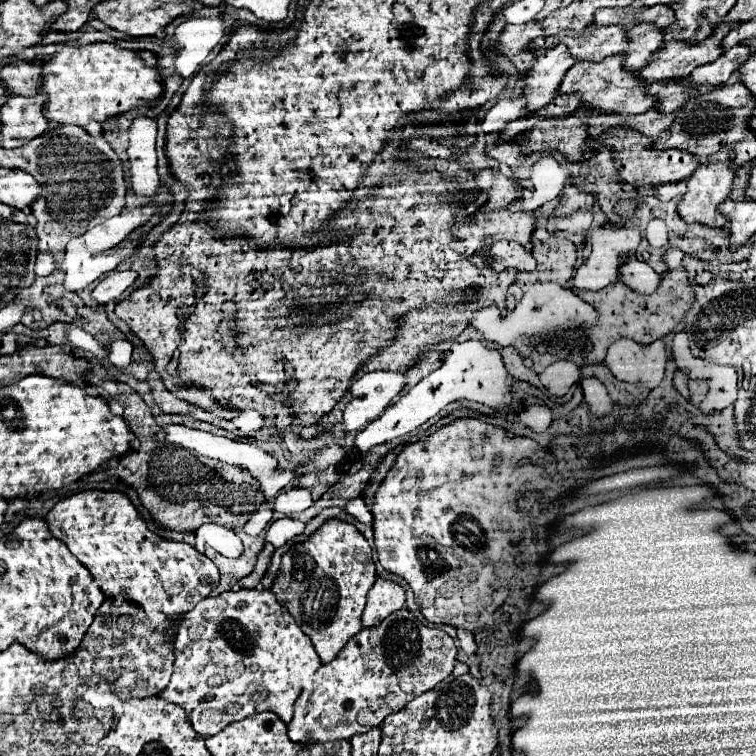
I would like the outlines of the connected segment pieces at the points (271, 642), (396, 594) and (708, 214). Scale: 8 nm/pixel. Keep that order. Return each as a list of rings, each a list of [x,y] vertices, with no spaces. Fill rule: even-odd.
[[[267,589],[225,591],[219,597],[207,597],[199,601],[195,609],[189,611],[189,615],[181,621],[173,643],[173,653],[173,675],[159,697],[167,703],[183,707],[189,721],[193,723],[193,729],[203,737],[219,733],[233,721],[241,721],[263,711],[273,711],[285,723],[289,723],[293,715],[293,703],[303,691],[301,681],[311,677],[321,667],[309,637]]]
[[[377,577],[375,585],[367,593],[367,605],[363,611],[363,627],[375,627],[391,613],[405,607],[405,591],[387,579]]]
[[[719,151],[717,155],[701,159],[701,165],[687,179],[687,193],[683,195],[681,203],[677,205],[677,215],[685,223],[701,223],[701,225],[723,229],[727,225],[727,219],[725,219],[725,215],[721,215],[717,211],[717,205],[727,199],[729,189],[733,185],[733,179],[735,179],[735,171],[731,169],[729,153],[727,151]]]

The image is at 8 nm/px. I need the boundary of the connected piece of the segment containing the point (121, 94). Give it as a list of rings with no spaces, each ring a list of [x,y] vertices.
[[[93,43],[85,47],[63,45],[63,51],[53,55],[41,69],[41,93],[49,97],[45,117],[55,123],[79,127],[89,125],[89,121],[103,123],[163,95],[163,79],[157,67],[145,65],[139,53],[117,47],[115,43]]]

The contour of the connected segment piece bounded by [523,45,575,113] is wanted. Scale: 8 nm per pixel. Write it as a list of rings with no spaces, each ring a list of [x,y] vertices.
[[[557,45],[553,49],[545,49],[537,53],[533,69],[525,77],[525,111],[533,113],[541,107],[549,105],[557,93],[557,83],[561,83],[561,75],[573,65],[573,57],[565,45]]]

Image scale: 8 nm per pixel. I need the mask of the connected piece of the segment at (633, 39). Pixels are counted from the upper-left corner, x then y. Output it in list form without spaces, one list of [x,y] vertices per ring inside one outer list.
[[[639,23],[637,27],[627,29],[627,39],[629,45],[623,51],[623,67],[627,71],[639,71],[647,63],[647,59],[651,59],[651,55],[663,45],[661,29],[653,23]]]

